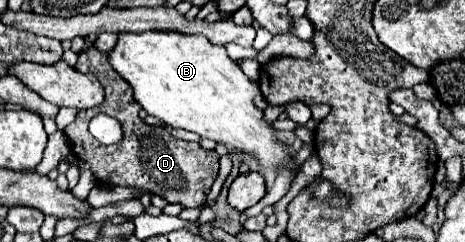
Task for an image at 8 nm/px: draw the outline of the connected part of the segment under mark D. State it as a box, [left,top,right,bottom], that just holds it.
[63,46,219,208]

